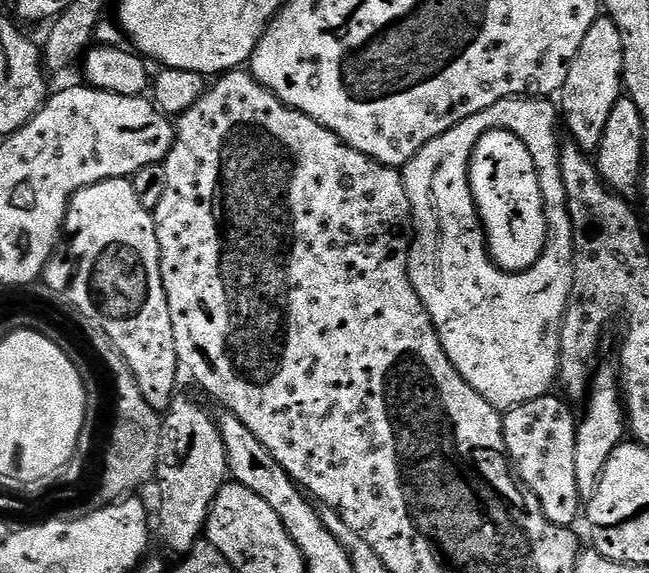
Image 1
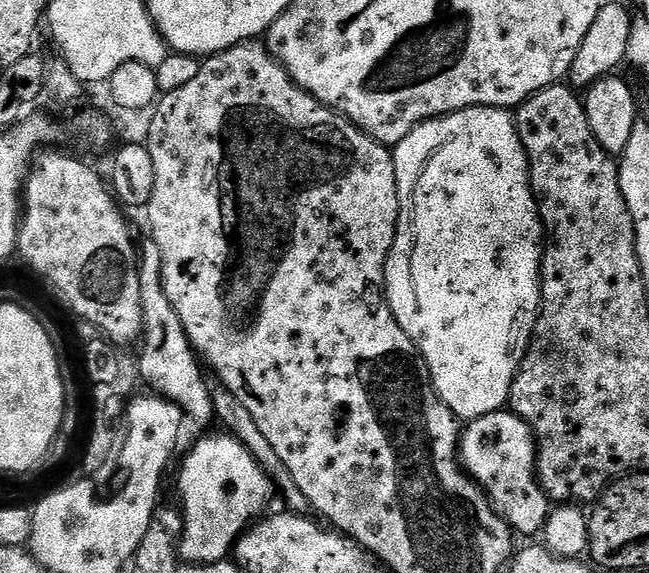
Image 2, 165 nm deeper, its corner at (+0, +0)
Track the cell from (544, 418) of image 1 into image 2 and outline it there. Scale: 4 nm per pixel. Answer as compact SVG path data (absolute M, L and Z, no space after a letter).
M501 410L471 421L463 429L458 455L464 471L488 493L492 507L507 521L509 528L519 535L521 532L524 536L532 536L528 538L536 538L543 533L544 524L548 521L550 501L536 479L536 438L532 435L532 427L521 416L511 410Z

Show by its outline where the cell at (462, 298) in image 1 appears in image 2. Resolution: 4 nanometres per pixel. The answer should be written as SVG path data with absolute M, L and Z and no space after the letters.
M463 108L452 112L448 116L436 116L433 120L425 120L414 130L414 140L424 146L424 156L431 160L434 154L441 148L443 141L450 140L452 150L452 176L446 178L444 188L434 190L434 202L422 202L419 191L420 179L426 170L426 166L418 170L418 164L402 162L402 148L406 150L406 138L398 142L391 149L392 161L394 162L394 174L398 182L398 194L400 198L400 221L396 227L394 246L388 255L388 261L384 267L384 291L388 294L388 305L402 330L414 342L414 346L424 356L426 366L430 370L430 378L436 393L442 398L442 402L453 412L457 420L471 422L482 418L486 414L494 414L501 411L509 403L512 395L512 383L516 378L516 371L524 361L524 356L532 346L532 334L536 331L536 319L540 316L540 269L542 265L542 249L546 243L544 221L540 218L540 206L534 199L532 185L530 183L530 169L528 167L528 155L524 153L523 142L520 141L520 134L516 129L516 117L506 108Z

